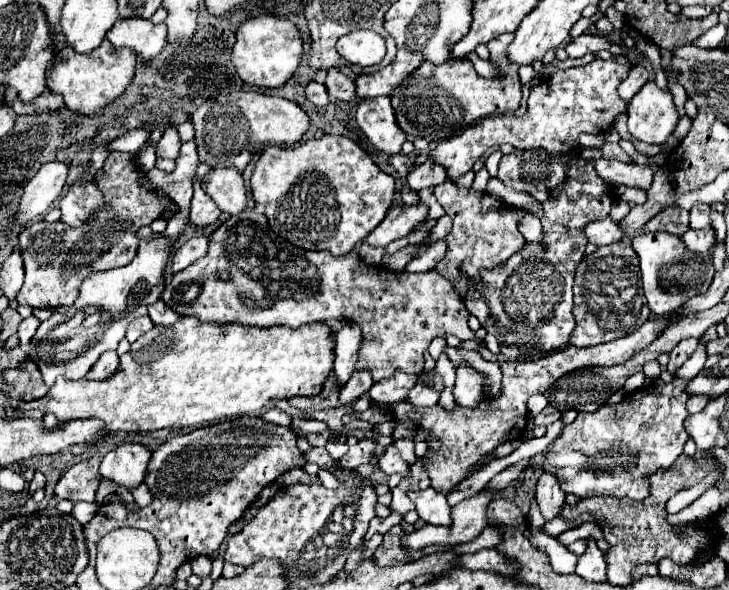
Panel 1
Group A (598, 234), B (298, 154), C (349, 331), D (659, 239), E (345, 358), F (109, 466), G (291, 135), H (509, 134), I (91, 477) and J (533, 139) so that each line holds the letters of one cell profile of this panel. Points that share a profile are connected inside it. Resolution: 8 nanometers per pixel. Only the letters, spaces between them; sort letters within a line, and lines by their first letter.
A
B
C E
D
F
G
H J
I

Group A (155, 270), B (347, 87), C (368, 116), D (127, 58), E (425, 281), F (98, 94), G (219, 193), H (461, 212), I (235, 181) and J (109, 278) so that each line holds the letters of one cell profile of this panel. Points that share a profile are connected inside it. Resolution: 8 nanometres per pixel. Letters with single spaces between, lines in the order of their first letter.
A J
B
C
D F
E
G I
H

